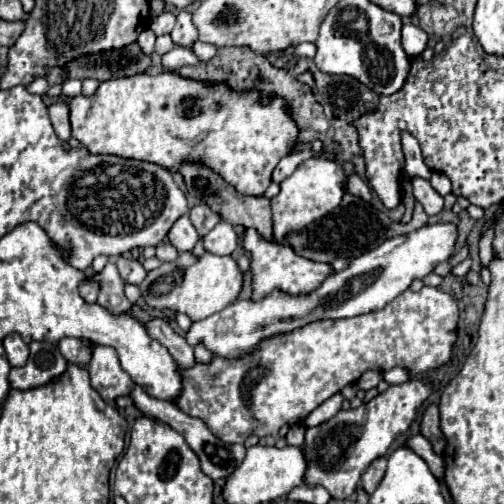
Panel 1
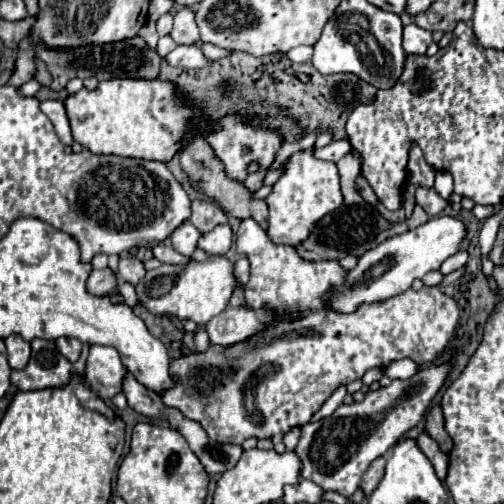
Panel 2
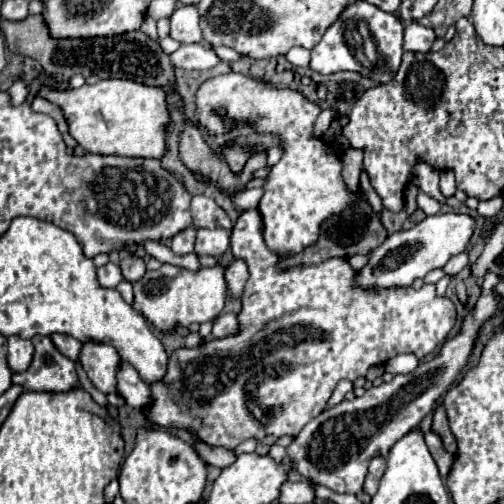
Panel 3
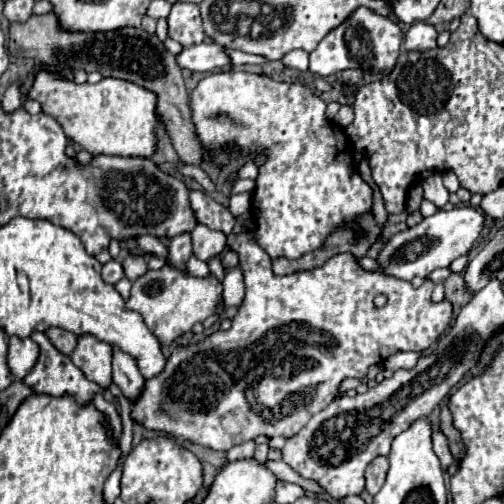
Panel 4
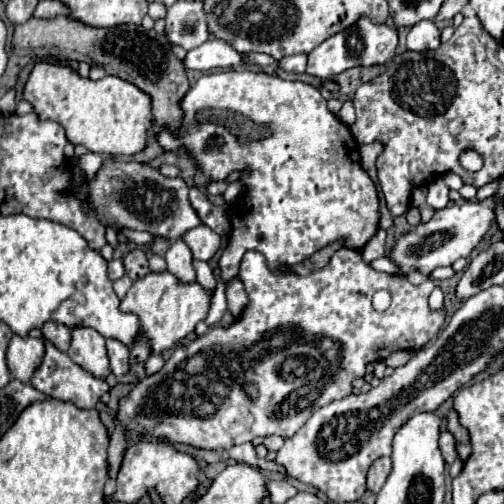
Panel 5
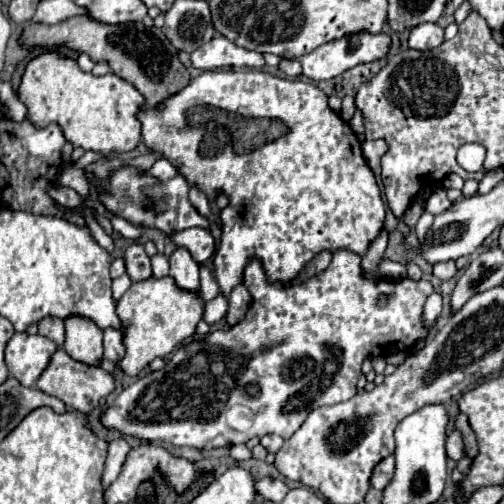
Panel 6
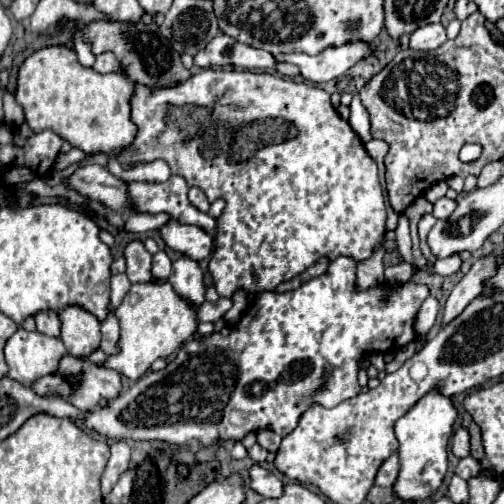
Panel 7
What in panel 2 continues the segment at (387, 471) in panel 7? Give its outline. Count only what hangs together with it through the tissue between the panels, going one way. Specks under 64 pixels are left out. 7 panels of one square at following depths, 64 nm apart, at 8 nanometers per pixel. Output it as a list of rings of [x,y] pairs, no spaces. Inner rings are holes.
[[[380,456],[380,458],[376,458],[376,460],[370,464],[370,468],[366,470],[366,474],[364,474],[364,478],[362,478],[362,486],[360,486],[366,496],[370,496],[370,494],[376,490],[378,482],[380,482],[382,476],[384,476],[384,466],[386,466],[386,458]]]

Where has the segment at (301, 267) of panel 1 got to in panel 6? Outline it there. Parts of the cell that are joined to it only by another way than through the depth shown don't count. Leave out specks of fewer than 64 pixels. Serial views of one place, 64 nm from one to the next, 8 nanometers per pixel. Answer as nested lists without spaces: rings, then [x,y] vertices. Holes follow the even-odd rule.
[[[338,250],[322,274],[290,288],[268,284],[260,262],[252,260],[244,270],[244,286],[252,294],[252,304],[244,320],[234,324],[228,332],[216,330],[204,340],[180,346],[166,368],[148,372],[118,394],[114,404],[102,414],[102,424],[138,440],[166,440],[174,446],[194,446],[200,450],[242,444],[254,436],[272,432],[286,440],[300,428],[310,410],[350,400],[356,394],[356,382],[362,374],[360,366],[366,358],[410,350],[430,332],[422,326],[420,316],[426,298],[434,292],[432,284],[410,278],[398,282],[388,282],[384,278],[368,280],[362,276],[360,256],[348,250]],[[380,296],[386,296],[386,306],[378,304]],[[236,406],[244,418],[234,416],[232,424],[228,414]]]

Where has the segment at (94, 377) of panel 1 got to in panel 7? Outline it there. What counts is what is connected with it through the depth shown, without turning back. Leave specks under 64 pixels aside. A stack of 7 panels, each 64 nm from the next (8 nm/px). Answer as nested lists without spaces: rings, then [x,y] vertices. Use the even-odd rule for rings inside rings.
[[[70,304],[58,314],[62,322],[60,338],[72,356],[88,356],[100,346],[100,322],[78,304]]]

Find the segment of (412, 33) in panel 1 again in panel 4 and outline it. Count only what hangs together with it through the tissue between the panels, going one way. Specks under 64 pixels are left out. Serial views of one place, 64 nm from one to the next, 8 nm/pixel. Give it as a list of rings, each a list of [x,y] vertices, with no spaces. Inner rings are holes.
[[[416,22],[410,26],[410,30],[404,36],[404,48],[406,50],[430,50],[436,48],[438,32],[432,24]]]

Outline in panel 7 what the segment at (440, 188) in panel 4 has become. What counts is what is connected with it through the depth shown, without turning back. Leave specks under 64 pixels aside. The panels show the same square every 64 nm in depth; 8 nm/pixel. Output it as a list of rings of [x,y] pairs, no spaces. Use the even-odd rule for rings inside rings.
[[[440,198],[434,202],[434,216],[440,220],[448,220],[448,216],[452,216],[452,212],[456,210],[456,200],[450,198]]]

